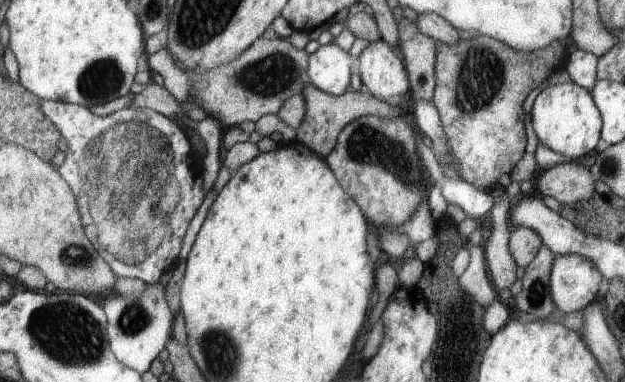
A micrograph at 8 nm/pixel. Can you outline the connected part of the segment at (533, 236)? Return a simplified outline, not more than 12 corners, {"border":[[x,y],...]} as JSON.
{"border":[[512,226],[509,248],[517,266],[531,265],[543,238],[526,226]]}

